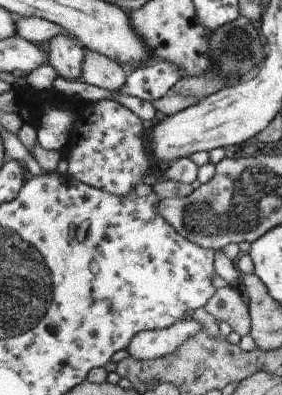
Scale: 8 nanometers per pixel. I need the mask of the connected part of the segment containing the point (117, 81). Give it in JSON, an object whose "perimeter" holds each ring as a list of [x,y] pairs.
{"perimeter":[[[86,49],[84,52],[82,81],[109,92],[120,92],[127,81],[129,70],[98,52],[93,53]]]}

